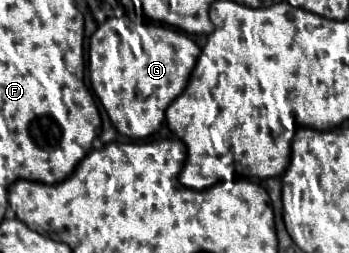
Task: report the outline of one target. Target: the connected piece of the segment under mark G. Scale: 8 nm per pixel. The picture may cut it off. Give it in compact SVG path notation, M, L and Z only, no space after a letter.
M127 16L111 17L89 41L91 89L123 137L145 139L159 131L165 109L185 89L199 53L195 41L181 31L153 23L135 25Z

